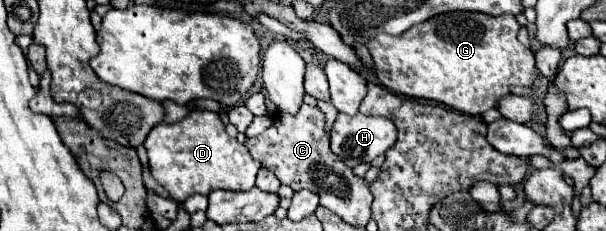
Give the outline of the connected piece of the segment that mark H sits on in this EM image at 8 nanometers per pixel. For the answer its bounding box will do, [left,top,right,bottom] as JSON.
[331,113,397,167]

